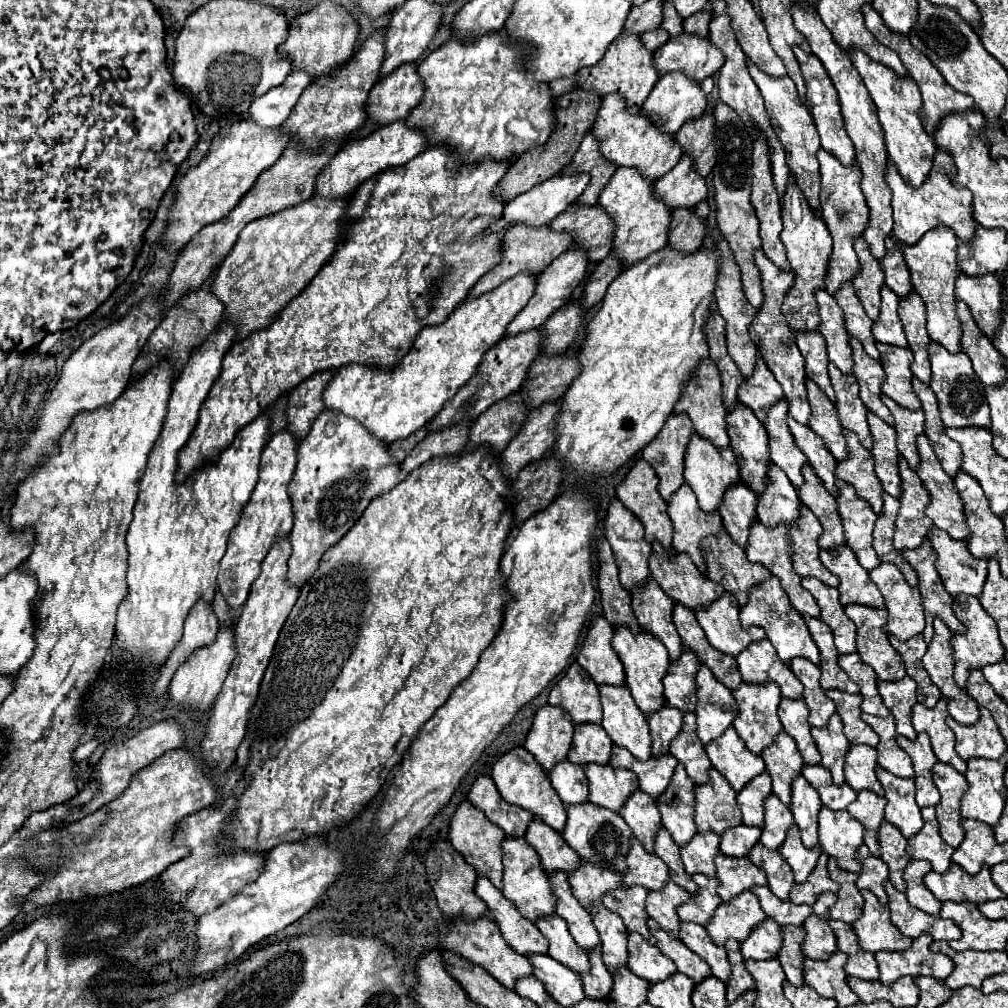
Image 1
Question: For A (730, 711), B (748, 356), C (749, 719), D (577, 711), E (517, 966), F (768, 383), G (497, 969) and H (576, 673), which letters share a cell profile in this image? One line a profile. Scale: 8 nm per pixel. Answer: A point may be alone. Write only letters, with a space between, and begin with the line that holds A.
A
B
C
D H
E G
F

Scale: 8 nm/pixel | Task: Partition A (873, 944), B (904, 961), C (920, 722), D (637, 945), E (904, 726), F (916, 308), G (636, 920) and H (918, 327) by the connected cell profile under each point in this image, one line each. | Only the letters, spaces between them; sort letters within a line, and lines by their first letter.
A
B
C
D
E
F H
G

